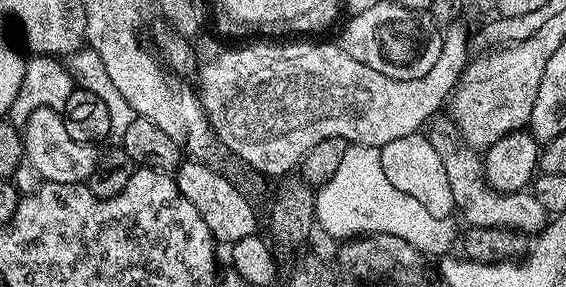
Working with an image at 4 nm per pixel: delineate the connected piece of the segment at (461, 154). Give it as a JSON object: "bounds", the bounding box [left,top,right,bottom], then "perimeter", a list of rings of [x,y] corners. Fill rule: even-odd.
{"bounds":[428,126,546,232],"perimeter":[[[437,126],[428,131],[429,143],[439,152],[443,160],[443,168],[447,172],[447,180],[451,184],[451,196],[456,213],[475,226],[506,226],[522,232],[540,231],[546,225],[545,209],[535,200],[532,192],[506,192],[492,184],[485,177],[485,164],[482,155],[474,147],[449,135],[445,126]]]}

